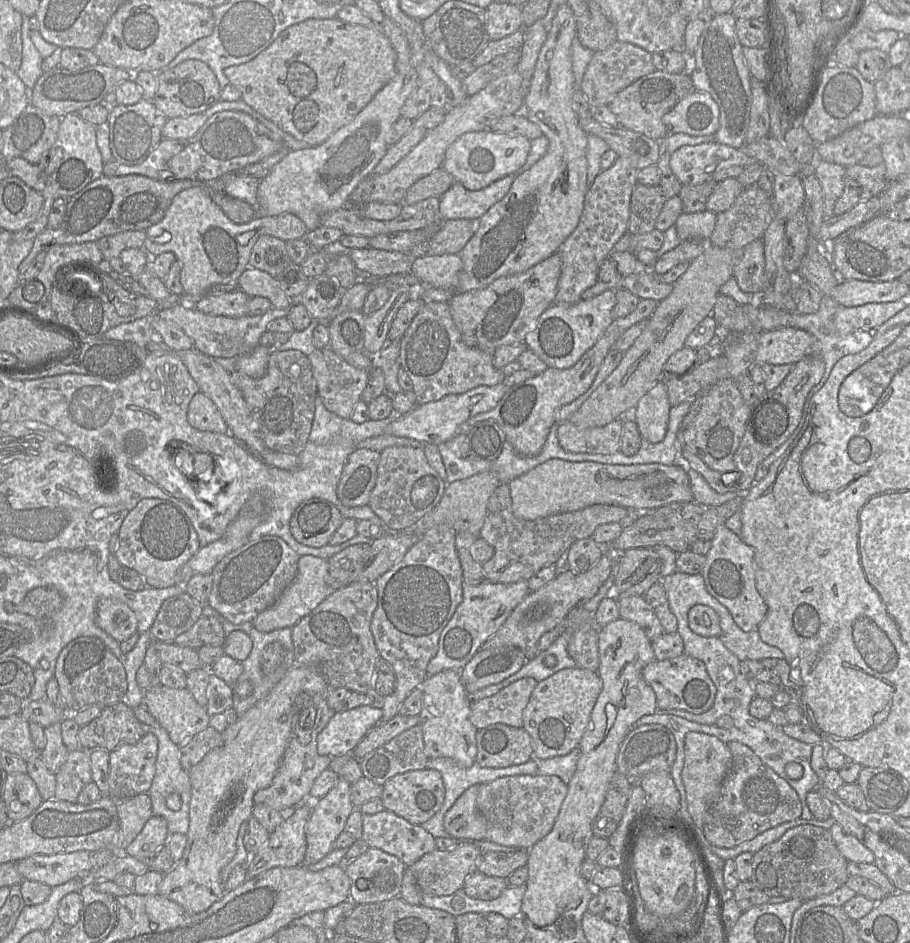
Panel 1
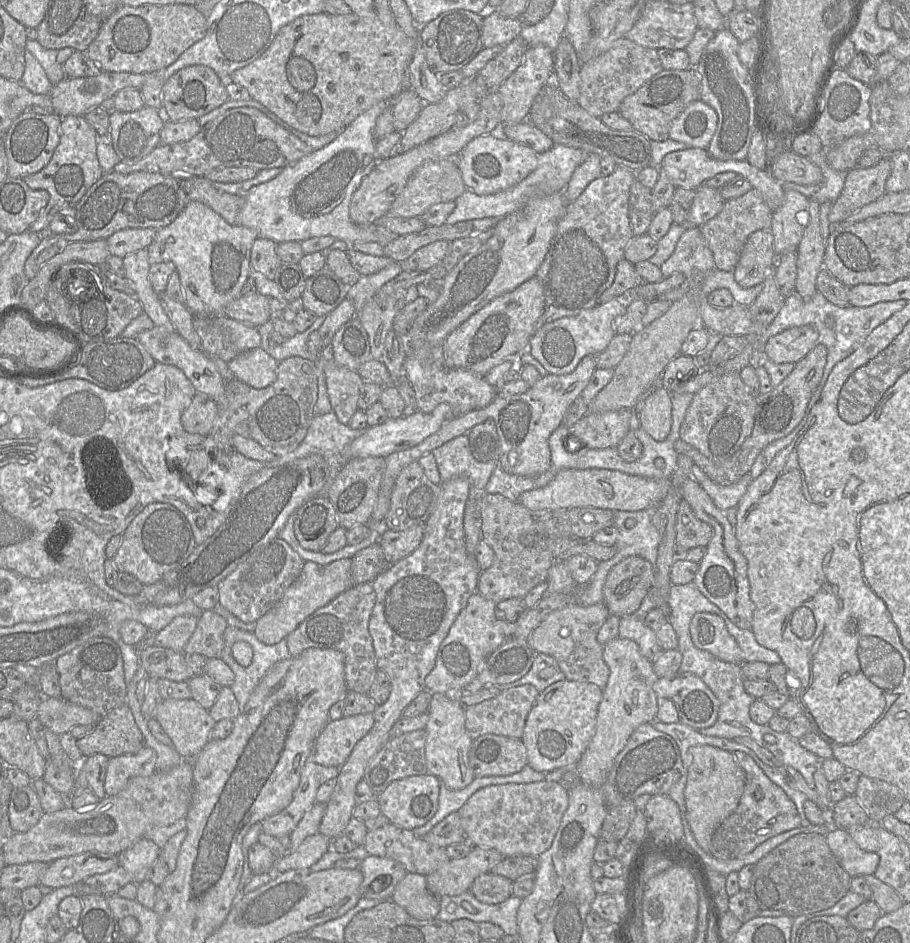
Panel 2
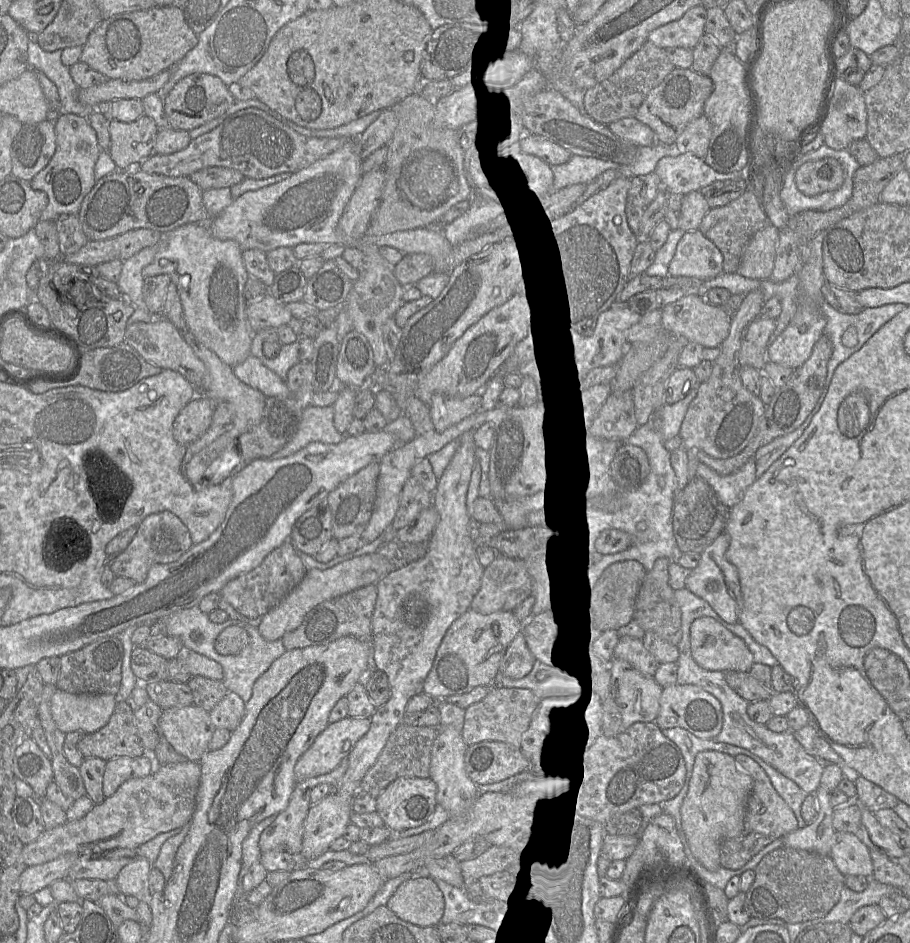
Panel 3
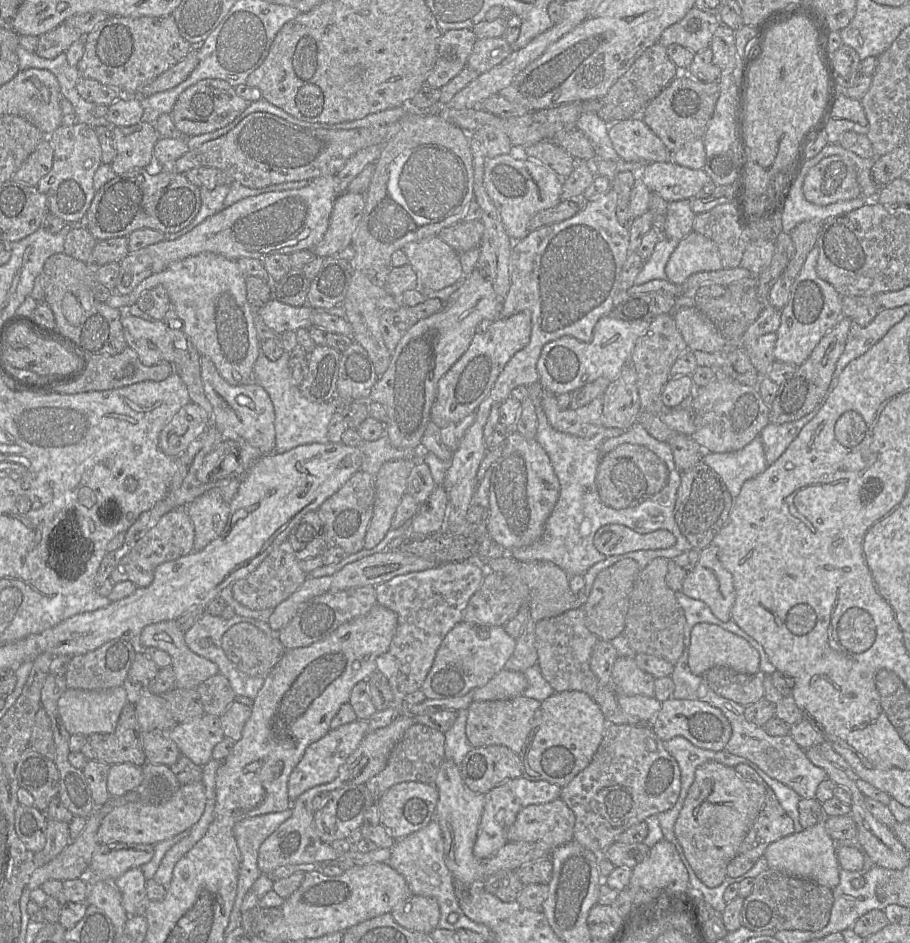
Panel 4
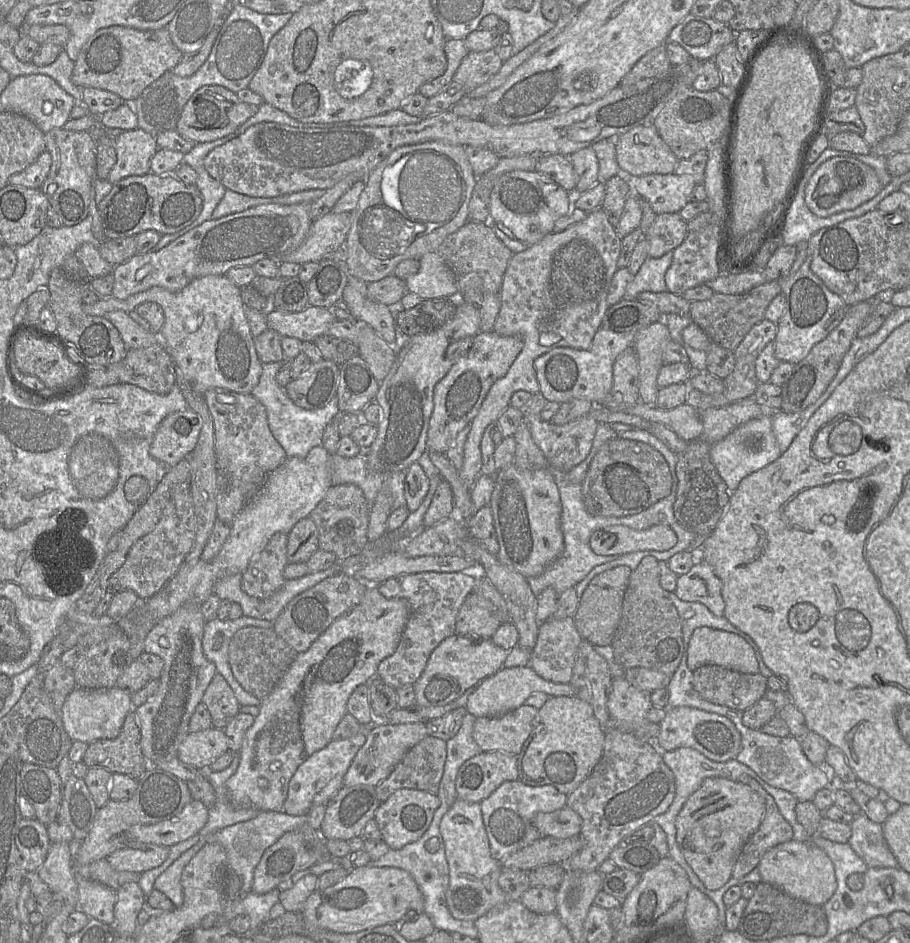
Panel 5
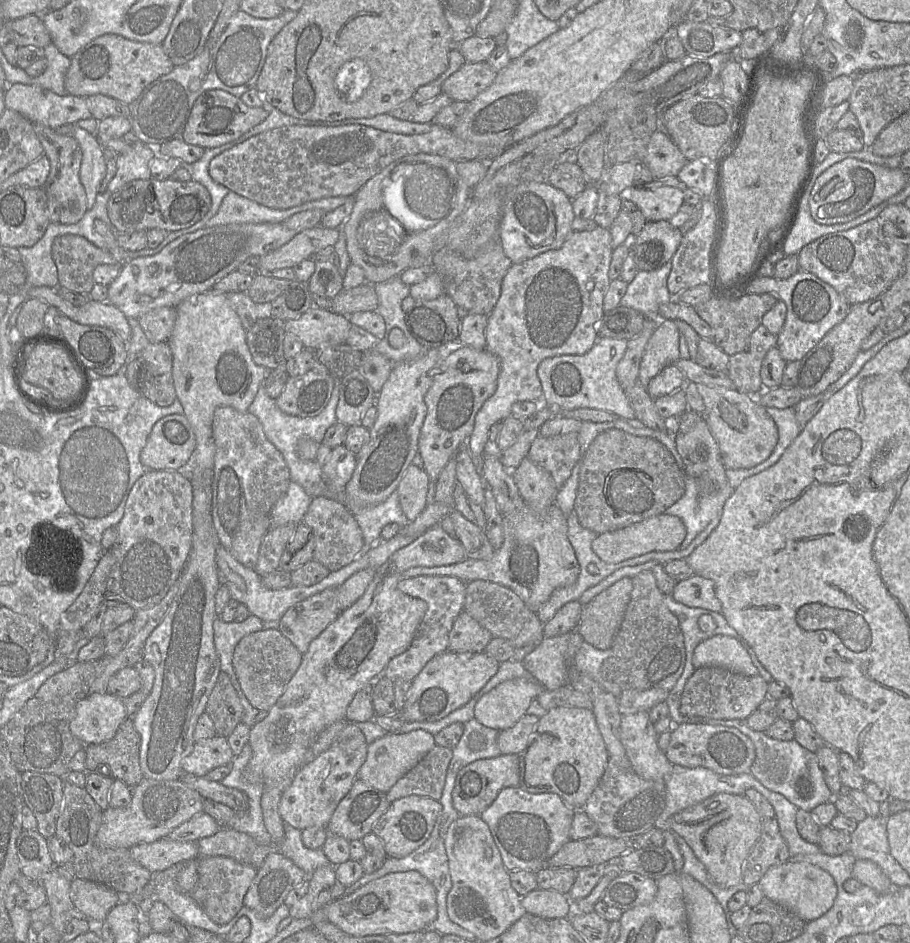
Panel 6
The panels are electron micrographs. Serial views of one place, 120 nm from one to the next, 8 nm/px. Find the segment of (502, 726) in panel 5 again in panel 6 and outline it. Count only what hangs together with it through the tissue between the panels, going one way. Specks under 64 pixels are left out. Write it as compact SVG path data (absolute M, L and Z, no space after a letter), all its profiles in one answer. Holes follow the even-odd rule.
M524 714L512 727L499 731L497 744L501 754L517 754L525 748L539 717Z

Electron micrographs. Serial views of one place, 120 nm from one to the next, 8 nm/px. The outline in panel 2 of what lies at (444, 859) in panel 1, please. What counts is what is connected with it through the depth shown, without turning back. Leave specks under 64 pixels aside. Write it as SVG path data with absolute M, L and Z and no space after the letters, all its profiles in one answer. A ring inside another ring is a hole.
M473 846L464 858L450 858L437 870L426 875L428 890L438 896L457 896L470 890L474 880L505 858L492 848Z

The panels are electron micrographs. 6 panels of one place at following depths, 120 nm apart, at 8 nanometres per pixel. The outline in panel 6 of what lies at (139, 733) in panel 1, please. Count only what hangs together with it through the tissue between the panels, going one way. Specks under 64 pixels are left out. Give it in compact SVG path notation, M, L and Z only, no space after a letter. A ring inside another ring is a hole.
M127 717L117 729L115 736L103 743L85 745L86 772L98 772L101 766L108 766L111 777L121 780L133 789L143 779L140 767L140 735L134 727L132 717Z

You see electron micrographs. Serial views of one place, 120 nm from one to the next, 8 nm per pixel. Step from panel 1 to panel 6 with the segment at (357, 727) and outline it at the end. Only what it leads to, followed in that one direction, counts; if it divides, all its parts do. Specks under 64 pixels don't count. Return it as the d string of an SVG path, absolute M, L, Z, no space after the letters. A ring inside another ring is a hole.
M362 744L353 753L331 746L305 763L296 773L291 785L282 792L278 810L284 823L303 831L311 826L326 827L342 798L349 792L360 767L365 762L368 744Z

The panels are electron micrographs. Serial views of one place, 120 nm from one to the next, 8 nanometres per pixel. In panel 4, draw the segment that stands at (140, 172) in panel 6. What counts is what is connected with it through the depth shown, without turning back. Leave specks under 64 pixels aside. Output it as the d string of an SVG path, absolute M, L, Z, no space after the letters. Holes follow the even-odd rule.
M144 119L129 127L112 127L112 134L116 155L111 168L116 175L155 166L154 147L160 136L151 121Z

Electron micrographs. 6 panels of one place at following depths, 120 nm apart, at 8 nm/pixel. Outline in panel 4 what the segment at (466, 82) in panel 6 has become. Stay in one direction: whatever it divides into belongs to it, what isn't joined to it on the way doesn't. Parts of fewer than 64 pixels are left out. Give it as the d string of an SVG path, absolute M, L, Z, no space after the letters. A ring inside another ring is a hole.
M503 37L477 39L466 67L480 75L501 63L513 50L514 46Z

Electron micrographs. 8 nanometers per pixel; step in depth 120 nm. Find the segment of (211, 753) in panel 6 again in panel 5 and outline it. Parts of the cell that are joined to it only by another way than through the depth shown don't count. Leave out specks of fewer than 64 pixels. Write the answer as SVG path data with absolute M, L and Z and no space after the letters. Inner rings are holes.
M210 727L189 732L178 748L178 758L198 770L206 770L218 757L228 750L224 730Z

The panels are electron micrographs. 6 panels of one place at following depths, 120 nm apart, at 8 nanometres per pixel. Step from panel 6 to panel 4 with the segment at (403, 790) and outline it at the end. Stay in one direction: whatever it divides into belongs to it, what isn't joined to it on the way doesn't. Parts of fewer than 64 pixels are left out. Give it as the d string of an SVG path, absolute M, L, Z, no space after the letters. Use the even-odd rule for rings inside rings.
M413 724L391 751L385 768L366 783L375 802L393 785L402 782L421 782L434 785L445 757L444 733L421 724Z

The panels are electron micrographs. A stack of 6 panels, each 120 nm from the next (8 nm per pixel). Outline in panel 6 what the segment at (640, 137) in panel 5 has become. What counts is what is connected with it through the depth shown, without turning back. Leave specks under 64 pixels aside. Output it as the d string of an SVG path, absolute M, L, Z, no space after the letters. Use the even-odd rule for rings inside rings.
M657 129L650 137L642 161L654 179L677 176L688 162L666 131Z

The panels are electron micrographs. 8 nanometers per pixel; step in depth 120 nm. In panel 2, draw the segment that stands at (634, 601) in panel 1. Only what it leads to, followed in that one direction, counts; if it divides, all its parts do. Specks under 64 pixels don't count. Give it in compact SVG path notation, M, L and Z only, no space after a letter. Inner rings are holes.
M633 614L620 618L618 637L636 642L640 653L652 663L662 651L653 630L645 624L643 619Z

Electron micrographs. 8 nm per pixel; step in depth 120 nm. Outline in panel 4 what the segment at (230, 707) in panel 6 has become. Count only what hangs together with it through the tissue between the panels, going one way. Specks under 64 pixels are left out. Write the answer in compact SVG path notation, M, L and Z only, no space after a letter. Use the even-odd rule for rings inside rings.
M218 673L201 682L196 691L206 714L220 717L234 702L236 695L225 676Z

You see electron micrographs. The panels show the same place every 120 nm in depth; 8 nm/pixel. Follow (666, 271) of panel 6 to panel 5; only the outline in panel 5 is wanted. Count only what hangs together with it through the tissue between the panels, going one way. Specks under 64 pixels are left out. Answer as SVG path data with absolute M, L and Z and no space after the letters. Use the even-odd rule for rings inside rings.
M673 251L659 258L648 257L626 288L624 299L634 300L641 292L665 292L665 273L671 265Z

